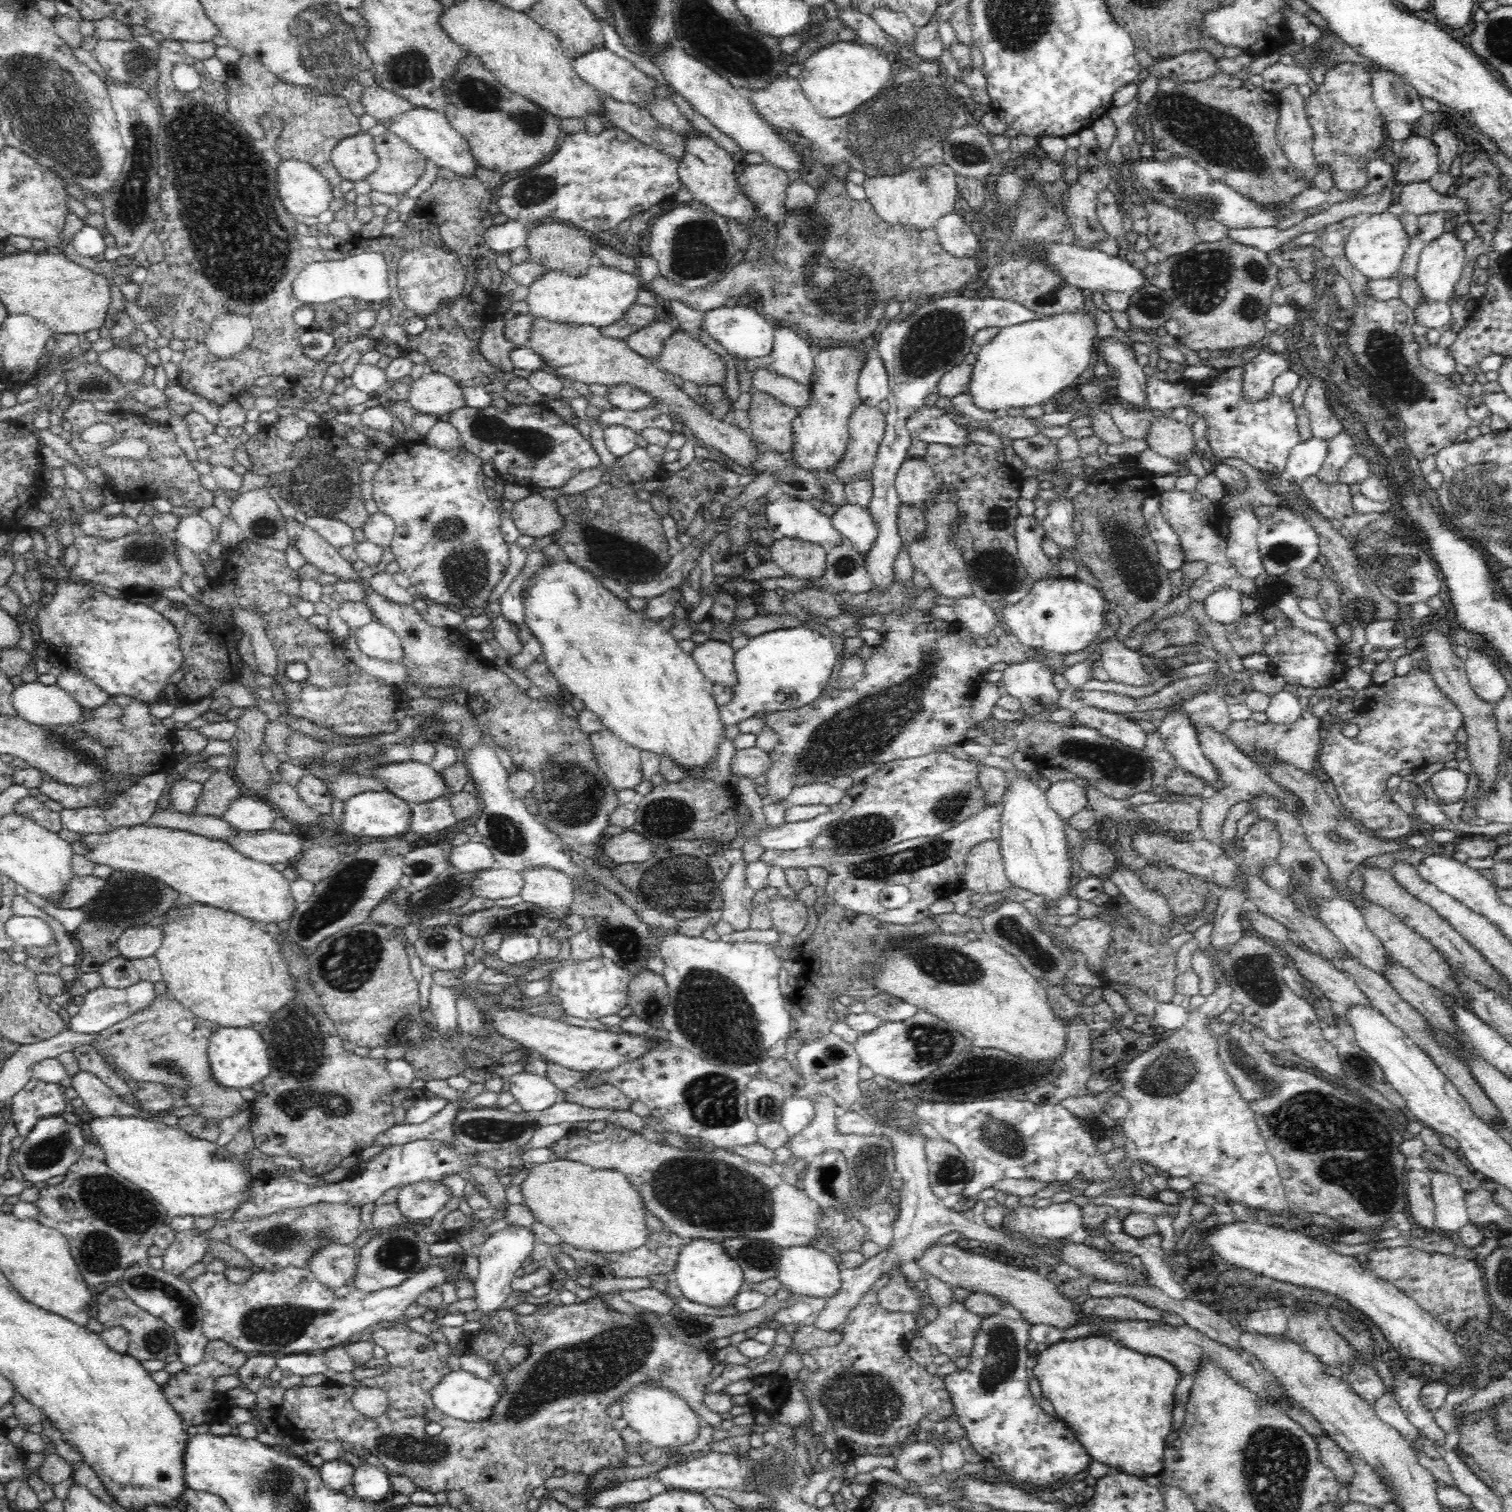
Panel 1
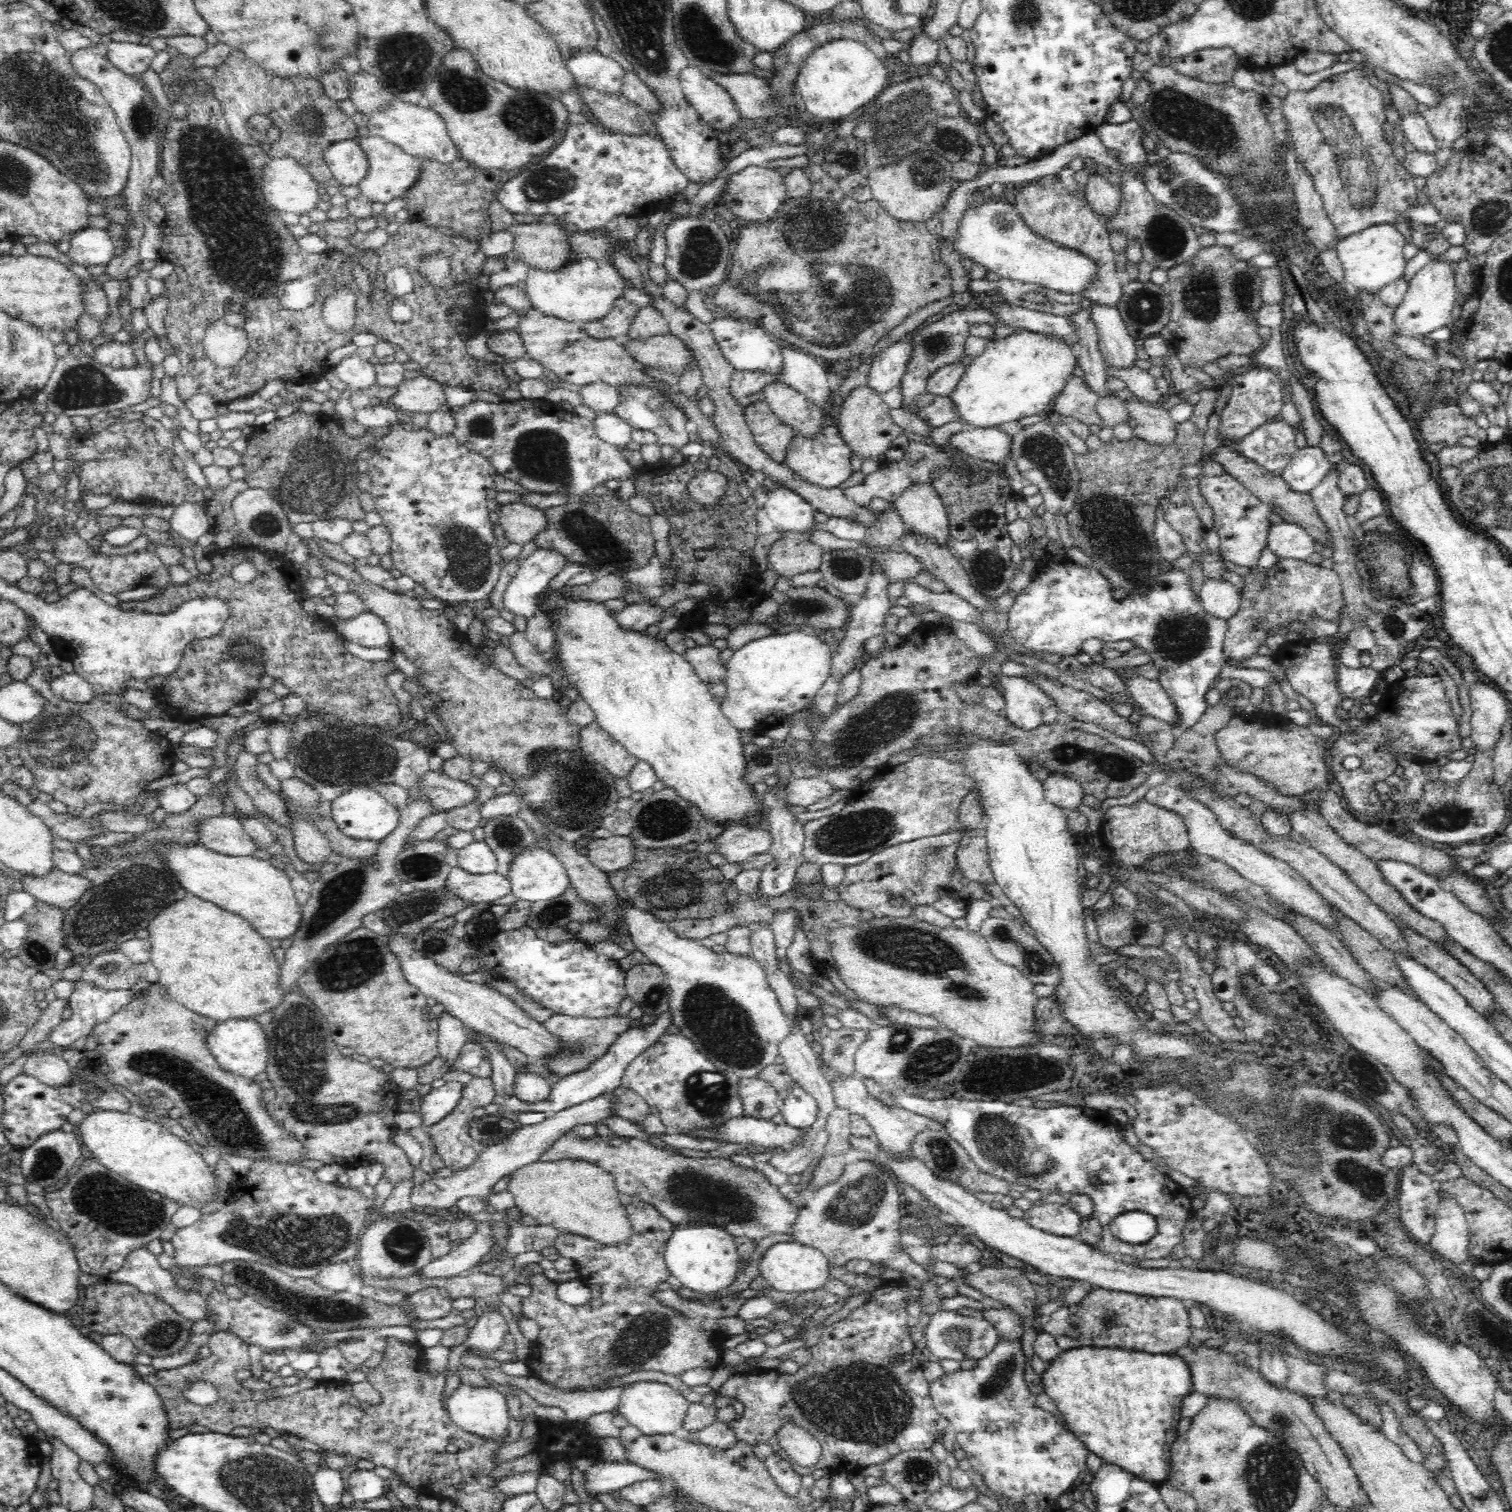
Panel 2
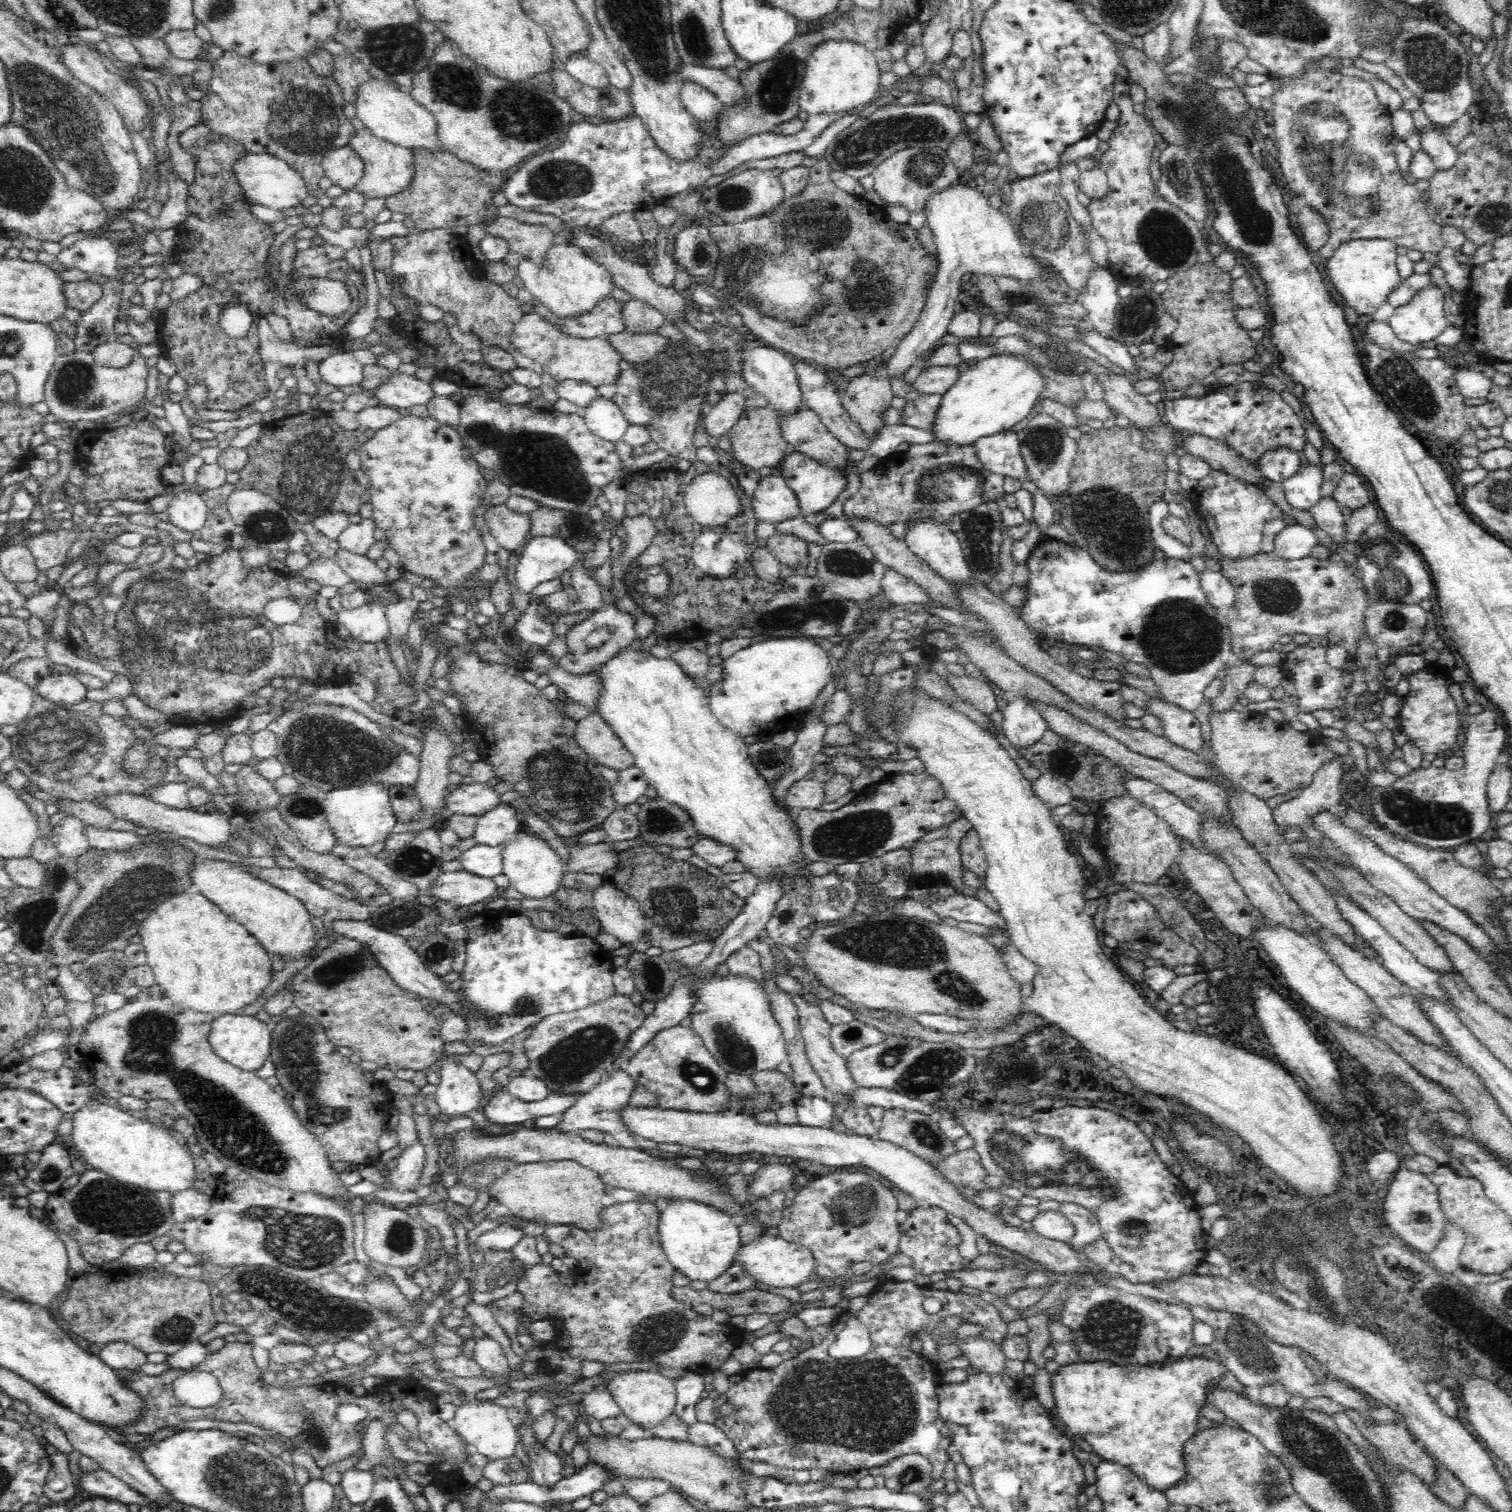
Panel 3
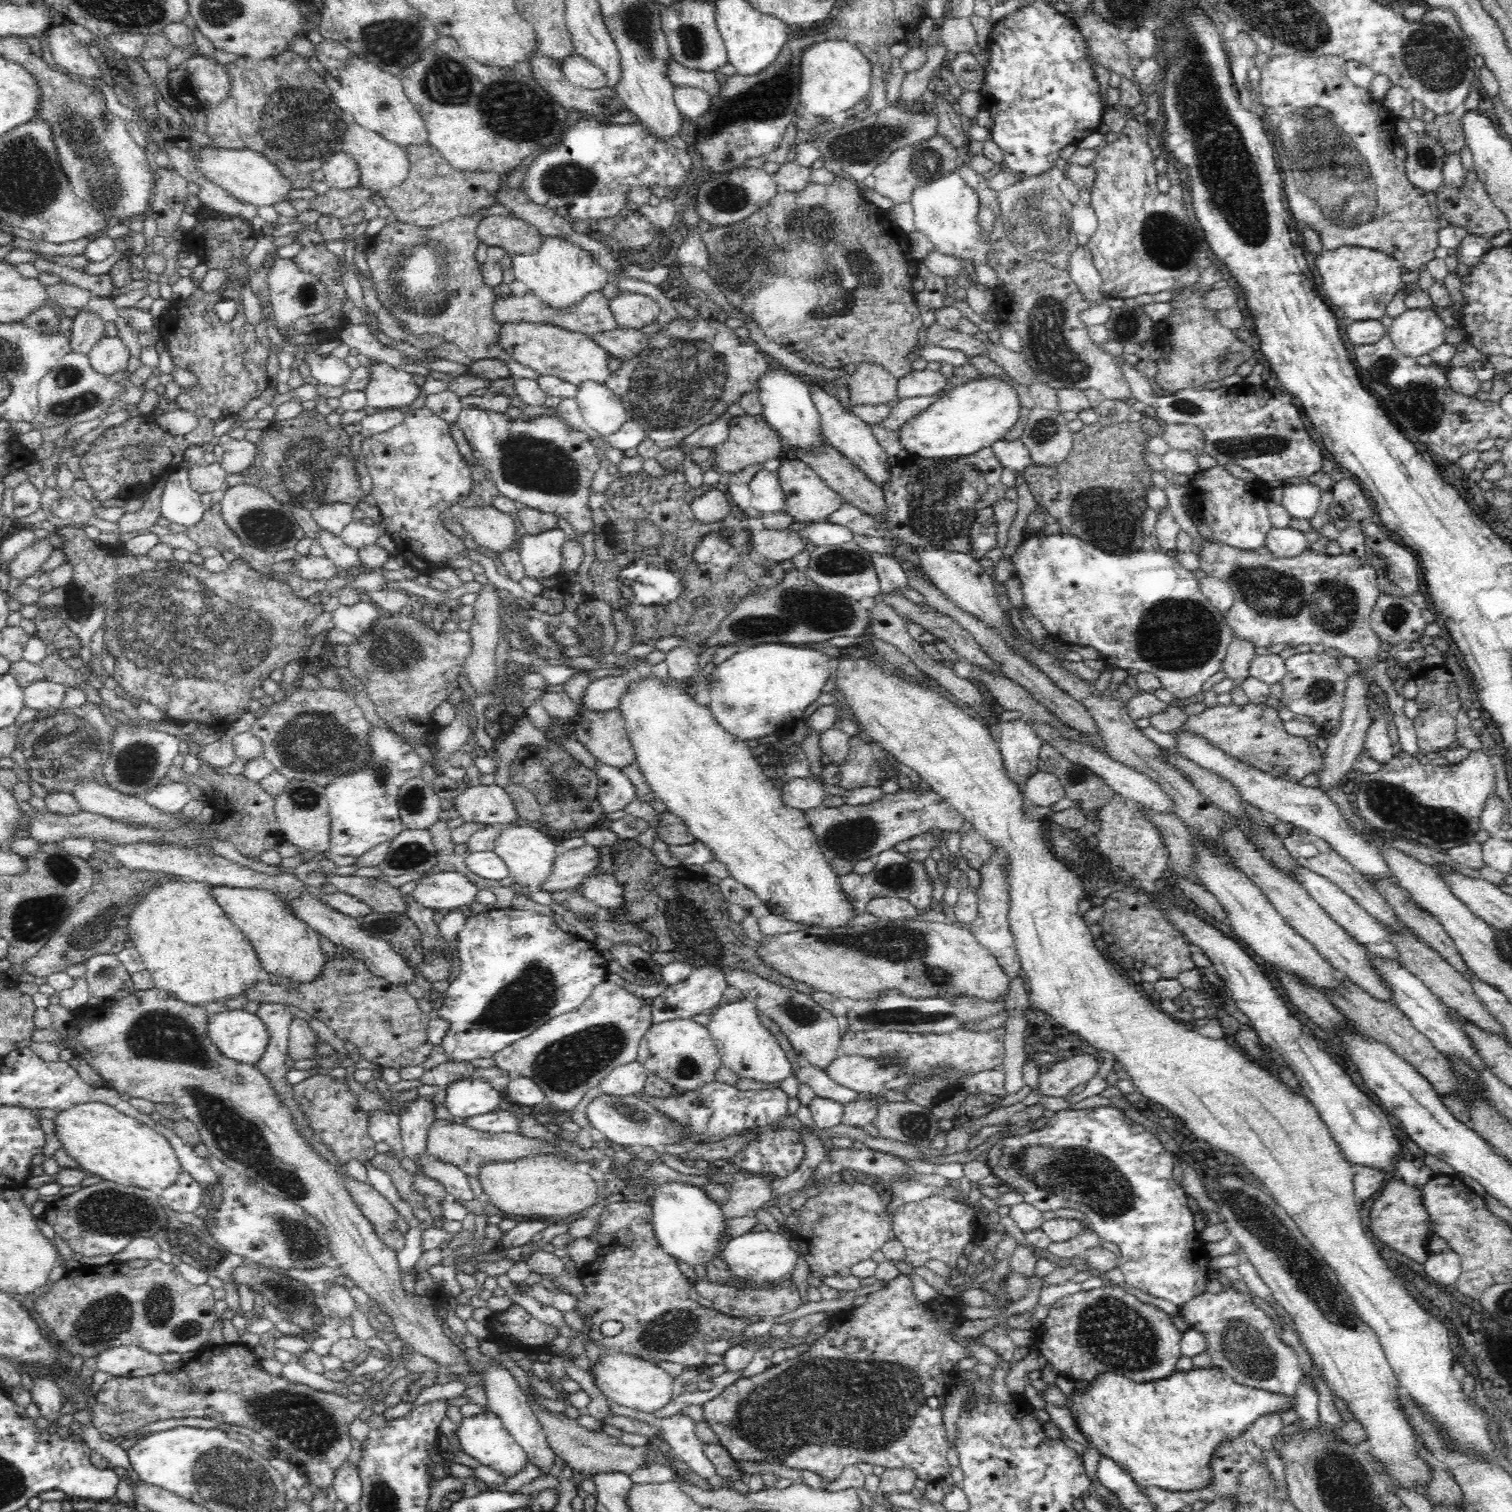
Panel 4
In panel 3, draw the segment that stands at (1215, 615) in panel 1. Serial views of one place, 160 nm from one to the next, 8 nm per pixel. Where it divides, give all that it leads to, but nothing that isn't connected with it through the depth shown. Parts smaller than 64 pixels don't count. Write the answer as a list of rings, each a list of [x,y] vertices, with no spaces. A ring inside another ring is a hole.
[[[1204,569],[1199,577],[1205,597],[1214,608],[1227,611],[1234,604],[1234,585],[1220,571]]]

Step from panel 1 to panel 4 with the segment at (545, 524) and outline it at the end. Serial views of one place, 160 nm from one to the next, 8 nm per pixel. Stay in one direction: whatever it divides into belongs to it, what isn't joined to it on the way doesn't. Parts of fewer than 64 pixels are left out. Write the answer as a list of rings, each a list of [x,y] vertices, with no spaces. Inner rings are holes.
[[[492,506],[479,508],[453,508],[458,512],[456,520],[466,528],[472,538],[494,552],[509,550],[516,537],[520,536],[519,523],[515,516],[504,514]]]

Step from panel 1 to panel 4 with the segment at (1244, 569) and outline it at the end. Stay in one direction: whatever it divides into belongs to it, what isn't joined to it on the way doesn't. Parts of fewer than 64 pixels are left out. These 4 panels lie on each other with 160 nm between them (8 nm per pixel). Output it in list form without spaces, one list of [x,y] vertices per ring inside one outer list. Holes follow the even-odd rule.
[[[1217,465],[1194,474],[1186,487],[1188,500],[1202,514],[1199,522],[1213,532],[1214,541],[1238,550],[1256,550],[1266,542],[1266,534],[1273,528],[1269,498],[1255,483],[1236,478],[1225,467]]]

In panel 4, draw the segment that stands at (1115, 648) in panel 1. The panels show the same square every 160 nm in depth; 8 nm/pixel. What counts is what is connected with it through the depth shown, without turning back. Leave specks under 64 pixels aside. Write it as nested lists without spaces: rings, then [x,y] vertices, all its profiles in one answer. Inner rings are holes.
[[[1175,734],[1176,745],[1175,749],[1178,753],[1186,758],[1194,761],[1197,765],[1202,766],[1210,770],[1212,773],[1218,774],[1218,777],[1222,777],[1222,780],[1226,780],[1227,784],[1232,784],[1238,793],[1242,795],[1242,798],[1245,802],[1248,802],[1258,808],[1260,808],[1268,817],[1272,818],[1275,822],[1287,822],[1294,824],[1295,827],[1306,830],[1308,834],[1313,834],[1322,838],[1330,844],[1330,847],[1339,855],[1342,856],[1349,864],[1352,864],[1356,870],[1360,871],[1362,875],[1366,878],[1370,876],[1390,876],[1390,879],[1395,880],[1394,886],[1398,887],[1402,893],[1406,893],[1406,897],[1409,897],[1409,894],[1404,890],[1394,877],[1394,874],[1391,873],[1391,870],[1388,869],[1386,863],[1384,863],[1383,858],[1380,857],[1378,851],[1366,844],[1366,841],[1362,840],[1362,837],[1359,836],[1359,832],[1354,830],[1348,825],[1348,822],[1344,817],[1342,817],[1342,812],[1338,809],[1338,806],[1326,795],[1324,790],[1321,790],[1320,787],[1304,787],[1300,783],[1290,782],[1289,779],[1276,778],[1256,770],[1251,766],[1248,766],[1245,762],[1232,758],[1230,755],[1227,755],[1224,751],[1214,748],[1212,745],[1207,744],[1206,740],[1203,740],[1200,736],[1193,736],[1193,734]]]

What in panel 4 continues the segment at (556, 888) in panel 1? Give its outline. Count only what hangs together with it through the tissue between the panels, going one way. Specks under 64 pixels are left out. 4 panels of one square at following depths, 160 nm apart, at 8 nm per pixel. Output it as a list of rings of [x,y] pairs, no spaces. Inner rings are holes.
[[[528,824],[506,825],[495,836],[495,848],[493,852],[502,860],[512,877],[513,883],[526,886],[531,890],[540,888],[540,884],[551,874],[554,867],[556,845],[548,835],[538,831]]]

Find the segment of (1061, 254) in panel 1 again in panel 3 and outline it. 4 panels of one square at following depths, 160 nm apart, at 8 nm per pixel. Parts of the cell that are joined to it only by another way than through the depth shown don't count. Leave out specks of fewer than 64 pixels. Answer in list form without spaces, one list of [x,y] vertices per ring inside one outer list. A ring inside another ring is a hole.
[[[964,180],[946,190],[934,191],[923,202],[926,205],[928,228],[933,233],[938,260],[935,281],[931,286],[926,299],[926,306],[921,312],[917,324],[910,334],[902,340],[895,350],[887,357],[886,375],[890,380],[895,375],[905,374],[911,366],[920,362],[922,354],[932,349],[934,344],[948,333],[948,325],[958,307],[965,303],[965,293],[960,287],[960,278],[966,272],[990,276],[1010,276],[1010,278],[1030,280],[1038,277],[1047,277],[1048,261],[1030,254],[1029,247],[1022,244],[1012,220],[1008,214],[1000,209],[993,208],[988,203],[988,197],[980,189],[968,188]]]

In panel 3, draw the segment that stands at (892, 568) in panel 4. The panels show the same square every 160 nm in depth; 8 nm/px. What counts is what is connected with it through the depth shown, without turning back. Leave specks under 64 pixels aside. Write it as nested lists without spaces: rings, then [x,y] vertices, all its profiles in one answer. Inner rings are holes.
[[[892,568],[884,573],[881,589],[889,604],[926,604],[931,603],[930,595],[916,582]]]

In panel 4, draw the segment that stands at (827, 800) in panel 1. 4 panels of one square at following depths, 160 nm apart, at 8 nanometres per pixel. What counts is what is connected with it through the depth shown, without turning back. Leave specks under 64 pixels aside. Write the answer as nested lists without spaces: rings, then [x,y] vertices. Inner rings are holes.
[[[792,777],[781,788],[784,804],[807,811],[818,808],[828,796],[829,790],[811,778]]]

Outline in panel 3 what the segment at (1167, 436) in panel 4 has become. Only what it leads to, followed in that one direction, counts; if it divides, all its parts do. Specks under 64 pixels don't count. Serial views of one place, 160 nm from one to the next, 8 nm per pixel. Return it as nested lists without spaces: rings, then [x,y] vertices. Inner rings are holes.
[[[1192,433],[1191,436],[1183,438],[1181,447],[1181,453],[1199,457],[1214,470],[1228,471],[1230,475],[1245,479],[1254,486],[1264,486],[1262,480],[1266,480],[1266,476],[1260,468],[1255,468],[1251,462],[1239,457],[1234,450],[1228,449],[1226,445],[1215,441],[1214,438]]]

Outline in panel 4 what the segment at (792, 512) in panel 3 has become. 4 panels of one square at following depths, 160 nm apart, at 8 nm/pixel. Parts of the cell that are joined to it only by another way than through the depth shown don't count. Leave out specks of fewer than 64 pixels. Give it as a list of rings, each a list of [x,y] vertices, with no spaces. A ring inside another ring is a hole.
[[[759,470],[749,482],[751,506],[761,513],[784,512],[783,490],[778,473]]]

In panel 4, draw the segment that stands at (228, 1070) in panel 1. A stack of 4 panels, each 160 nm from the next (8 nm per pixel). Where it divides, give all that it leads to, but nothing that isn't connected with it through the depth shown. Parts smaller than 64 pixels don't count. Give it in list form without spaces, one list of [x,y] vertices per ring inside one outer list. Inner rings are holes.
[[[226,1009],[209,1013],[208,1022],[209,1037],[226,1058],[256,1065],[266,1052],[270,1034],[256,1013]]]

